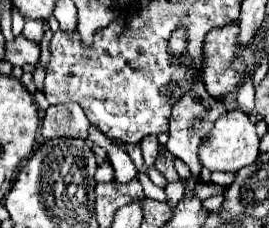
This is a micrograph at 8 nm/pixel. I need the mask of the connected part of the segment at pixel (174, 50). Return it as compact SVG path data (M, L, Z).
M176 30L170 38L170 54L182 54L186 50L186 36L184 30Z

